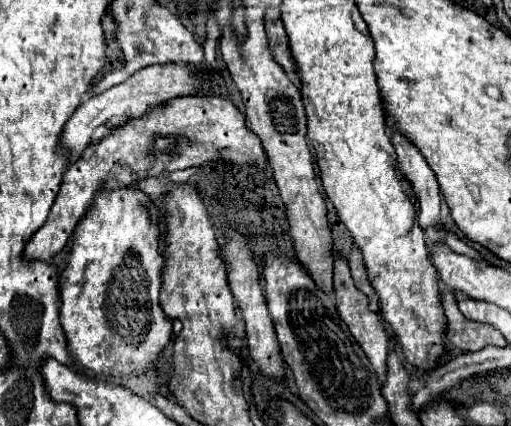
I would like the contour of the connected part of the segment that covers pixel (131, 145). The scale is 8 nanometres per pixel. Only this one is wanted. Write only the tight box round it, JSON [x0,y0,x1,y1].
[25,96,267,262]

